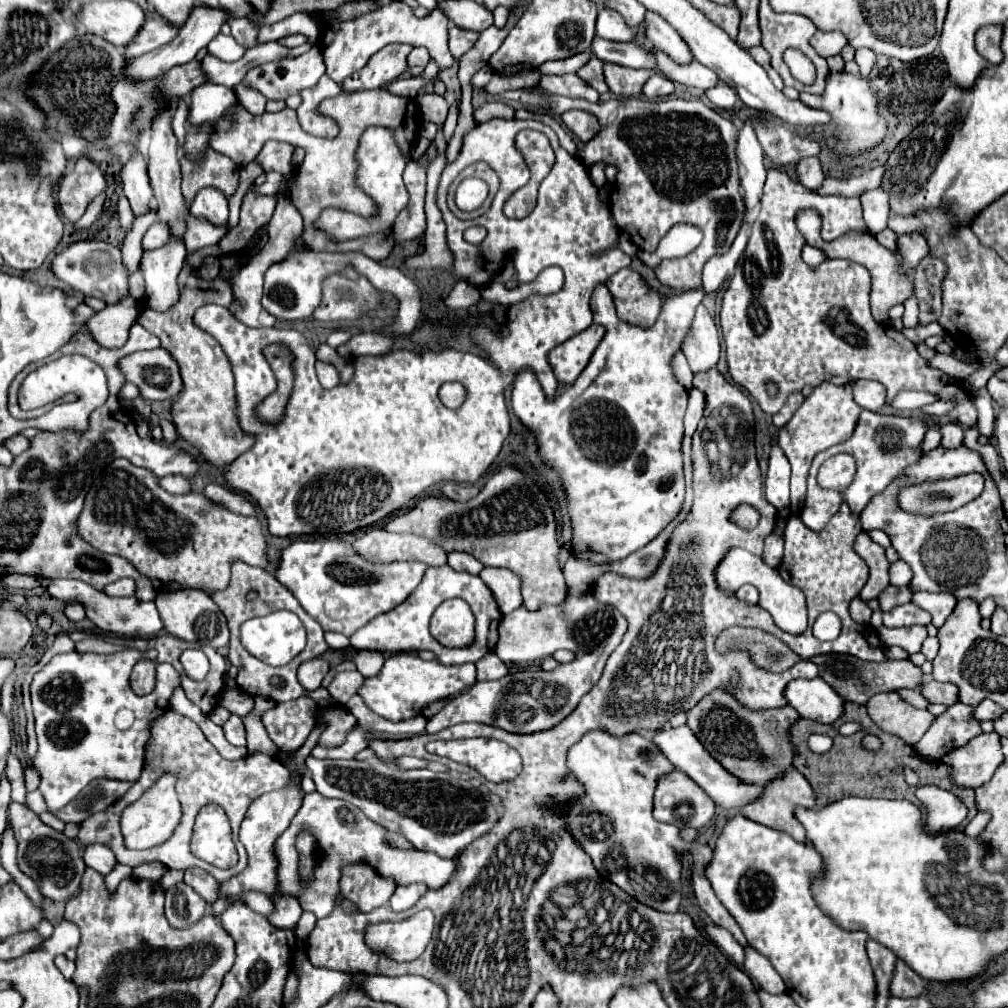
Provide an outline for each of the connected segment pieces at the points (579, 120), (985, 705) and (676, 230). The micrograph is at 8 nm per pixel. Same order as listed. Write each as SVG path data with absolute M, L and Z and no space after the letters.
M568 110L562 114L562 122L582 140L588 142L598 132L598 120L584 110Z
M984 700L982 704L978 704L978 706L974 708L974 718L976 718L978 722L996 720L1002 712L1004 712L1004 710L1002 710L998 704L994 704L992 700Z
M678 224L660 240L660 246L654 254L638 250L636 256L646 266L654 268L662 261L662 258L678 258L678 256L690 254L700 244L700 240L702 240L702 232L696 226Z

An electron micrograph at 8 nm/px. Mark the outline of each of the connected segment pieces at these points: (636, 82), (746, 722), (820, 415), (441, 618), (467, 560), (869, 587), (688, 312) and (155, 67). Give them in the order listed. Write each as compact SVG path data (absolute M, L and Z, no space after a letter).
M604 64L604 76L608 88L616 96L636 96L642 90L642 84L646 78L650 78L654 72L652 70L632 70L624 68L618 64Z
M734 682L726 688L712 690L702 702L686 712L688 728L702 742L708 754L738 776L742 782L764 784L770 782L776 774L786 772L792 766L792 746L788 742L790 724L798 718L798 712L792 706L780 706L770 710L750 710L742 706L734 696Z
M820 384L814 388L808 400L796 410L792 420L778 432L778 446L784 450L786 458L792 464L792 480L790 480L790 508L796 514L802 508L806 498L806 478L814 456L834 444L846 442L854 432L862 408L852 400L852 394L846 394L846 386Z
M446 600L436 608L430 622L432 636L448 648L462 648L474 642L474 616L462 600Z
M450 552L448 554L448 566L458 572L468 572L468 574L480 574L484 568L474 556L464 554L464 552Z
M860 532L854 540L854 552L868 564L870 568L870 578L866 582L866 586L860 590L860 598L862 600L870 600L876 598L890 582L888 582L888 566L890 562L884 556L884 548L874 544L866 532Z
M602 284L594 290L590 306L594 312L594 324L604 326L606 334L578 380L556 400L544 400L544 394L530 370L518 374L516 378L512 390L512 410L524 428L534 434L538 458L556 472L562 482L572 528L572 554L578 556L578 560L606 564L610 560L626 558L656 538L682 506L684 474L680 444L684 436L682 418L686 412L688 390L674 376L672 358L682 350L684 340L690 334L694 310L702 298L704 290L672 294L662 302L664 306L654 326L642 328L616 316L610 292Z
M196 6L188 18L188 22L180 28L178 32L178 38L174 38L174 42L168 42L166 46L160 46L158 50L150 52L150 54L144 54L136 60L132 60L130 64L124 66L124 74L126 78L130 78L130 82L148 82L150 78L156 78L160 74L164 74L166 70L174 68L174 66L180 66L180 64L186 64L190 60L194 60L196 52L200 48L206 48L208 42L220 32L220 26L224 24L226 20L226 14L220 12L220 10L212 10L212 8L204 8L204 6Z

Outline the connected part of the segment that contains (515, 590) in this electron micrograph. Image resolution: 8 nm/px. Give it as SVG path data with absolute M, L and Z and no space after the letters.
M484 568L480 574L482 582L492 590L494 600L500 606L502 614L516 610L522 604L520 580L512 570L506 568Z

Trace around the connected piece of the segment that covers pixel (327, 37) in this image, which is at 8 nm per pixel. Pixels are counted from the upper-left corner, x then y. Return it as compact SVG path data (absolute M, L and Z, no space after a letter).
M400 2L386 4L370 14L358 16L356 20L346 20L346 22L326 22L324 32L322 32L322 54L324 54L324 64L326 64L326 74L342 84L350 74L362 70L366 62L370 60L372 54L376 54L380 48L402 42L410 46L424 46L428 48L432 60L438 64L440 70L450 68L456 60L448 50L448 20L442 16L438 10L432 12L426 18L416 18L412 14L412 8Z

